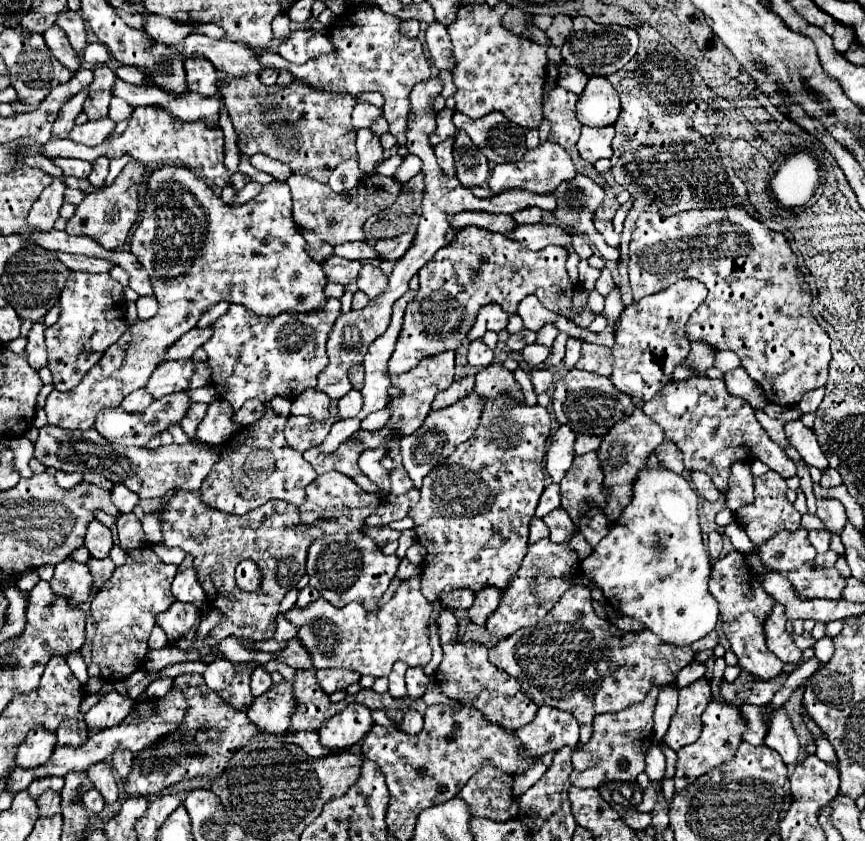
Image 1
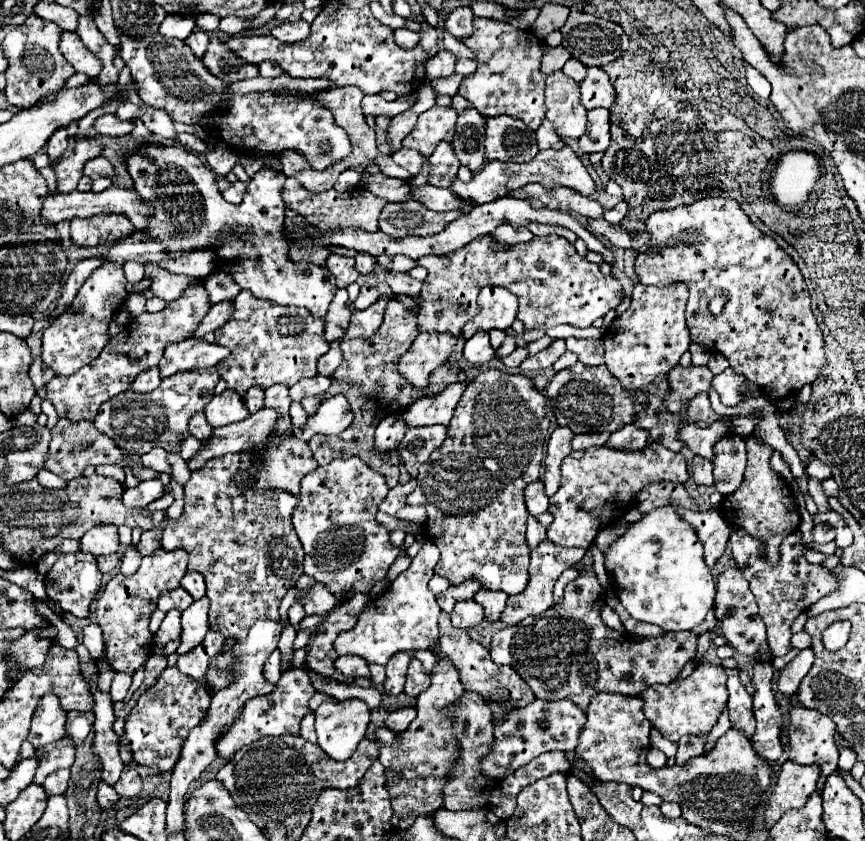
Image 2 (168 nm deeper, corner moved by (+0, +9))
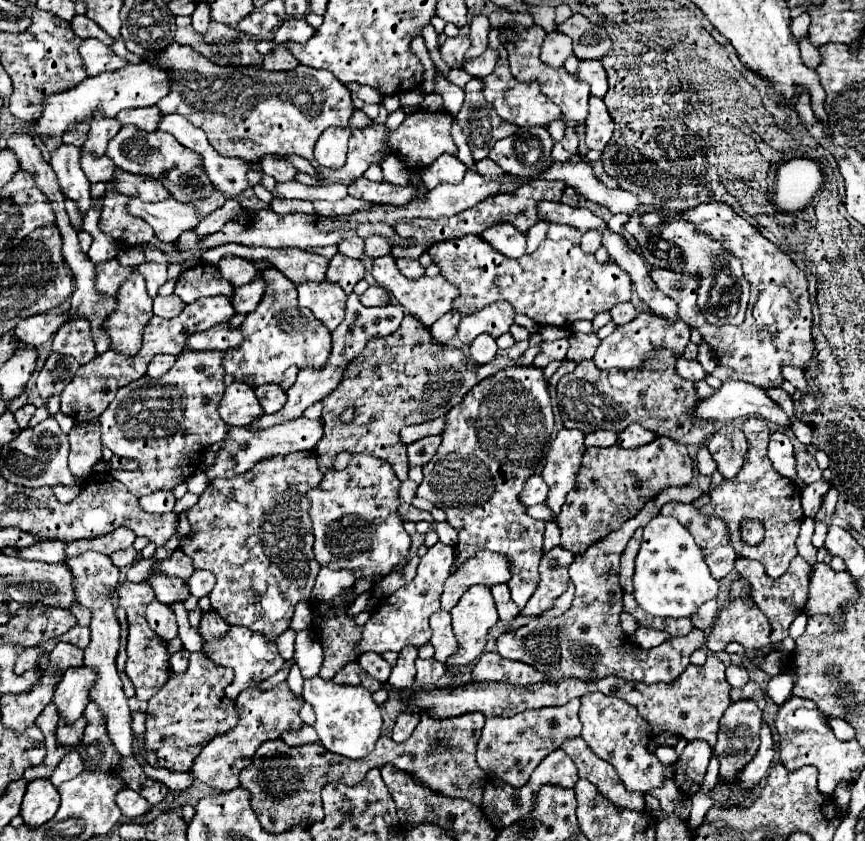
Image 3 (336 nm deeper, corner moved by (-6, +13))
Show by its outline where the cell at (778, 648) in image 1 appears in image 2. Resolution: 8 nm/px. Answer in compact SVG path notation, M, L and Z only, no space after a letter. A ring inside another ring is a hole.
M732 532L730 536L730 550L734 556L734 562L738 566L738 570L744 574L744 578L750 582L752 594L756 596L758 608L760 608L760 618L766 624L766 632L768 632L768 646L772 656L784 656L790 650L790 626L792 622L798 618L798 614L802 614L808 604L814 604L816 600L824 598L828 592L832 592L832 588L836 588L836 580L832 576L832 570L820 566L820 564L808 564L804 558L804 550L806 544L802 542L800 532L794 532L790 536L784 538L782 546L780 546L780 562L778 566L770 566L764 558L760 558L760 550L764 546L758 540L752 540L752 536L748 536L746 532Z

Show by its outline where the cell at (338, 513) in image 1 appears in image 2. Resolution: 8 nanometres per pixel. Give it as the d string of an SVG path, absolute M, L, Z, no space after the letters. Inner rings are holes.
M352 456L346 460L332 460L328 466L318 466L310 474L304 476L302 486L300 486L300 502L294 510L292 522L294 530L306 550L306 560L304 560L304 572L326 584L330 592L336 594L340 602L350 600L356 592L368 594L376 582L380 582L388 568L394 564L394 560L400 554L400 548L390 542L390 530L382 524L376 522L376 512L382 500L388 496L388 484L382 474L374 472L362 458Z

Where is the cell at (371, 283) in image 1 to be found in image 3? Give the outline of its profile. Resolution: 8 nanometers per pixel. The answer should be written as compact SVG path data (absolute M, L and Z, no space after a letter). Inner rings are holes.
M358 236L346 238L338 244L338 252L342 252L344 256L350 256L350 258L356 258L356 260L364 260L362 248L364 248L364 240L358 238Z

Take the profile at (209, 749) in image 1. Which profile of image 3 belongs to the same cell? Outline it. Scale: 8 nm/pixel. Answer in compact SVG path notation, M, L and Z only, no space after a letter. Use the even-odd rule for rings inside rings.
M212 610L210 614L204 614L200 620L200 636L206 644L206 640L218 640L218 636L226 636L226 632L230 630L228 624Z

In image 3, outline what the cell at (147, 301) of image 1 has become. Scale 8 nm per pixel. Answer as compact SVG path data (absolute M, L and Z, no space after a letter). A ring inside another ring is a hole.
M170 294L166 298L162 296L154 298L154 314L160 318L174 318L182 312L182 308L184 308L184 302L178 300L176 294Z

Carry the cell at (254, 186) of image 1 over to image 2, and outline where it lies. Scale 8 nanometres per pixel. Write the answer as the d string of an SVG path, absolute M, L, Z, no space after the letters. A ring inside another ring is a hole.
M238 180L238 182L234 182L228 190L224 190L222 196L224 196L230 204L240 204L242 198L244 198L244 192L246 192L246 184Z

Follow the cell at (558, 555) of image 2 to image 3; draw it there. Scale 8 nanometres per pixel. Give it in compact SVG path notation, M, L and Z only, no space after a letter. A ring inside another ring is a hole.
M556 546L546 552L540 560L540 582L528 600L526 608L520 610L520 616L540 616L544 610L552 608L554 600L566 590L568 584L568 566L572 564L574 554Z

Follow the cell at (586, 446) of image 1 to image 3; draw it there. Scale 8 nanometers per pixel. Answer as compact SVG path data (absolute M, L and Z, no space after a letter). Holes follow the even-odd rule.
M598 430L598 432L590 432L590 434L586 434L584 444L586 444L586 446L612 446L612 444L616 444L616 438L618 438L616 432Z

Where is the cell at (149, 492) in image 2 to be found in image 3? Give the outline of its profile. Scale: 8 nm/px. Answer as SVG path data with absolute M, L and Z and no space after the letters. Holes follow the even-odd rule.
M152 492L152 494L146 494L142 498L138 498L138 504L142 510L146 512L156 512L156 514L162 514L162 512L170 512L174 508L174 494L172 492Z

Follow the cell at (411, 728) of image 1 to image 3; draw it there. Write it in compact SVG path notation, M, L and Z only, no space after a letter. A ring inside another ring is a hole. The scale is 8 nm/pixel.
M400 712L398 718L396 718L396 724L394 724L394 730L392 730L392 738L396 742L408 740L408 736L414 732L418 722L420 722L418 712Z

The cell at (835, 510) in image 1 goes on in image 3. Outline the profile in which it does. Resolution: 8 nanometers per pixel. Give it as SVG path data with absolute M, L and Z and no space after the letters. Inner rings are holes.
M808 452L796 454L796 470L798 470L798 478L804 484L814 484L822 480L822 470L818 468L818 462L814 460L814 456L810 456Z

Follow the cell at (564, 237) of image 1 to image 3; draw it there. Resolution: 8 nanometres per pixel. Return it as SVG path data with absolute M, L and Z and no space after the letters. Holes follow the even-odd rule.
M512 224L490 226L486 232L482 232L482 238L508 258L526 254L526 232L518 232L518 228L514 228Z

